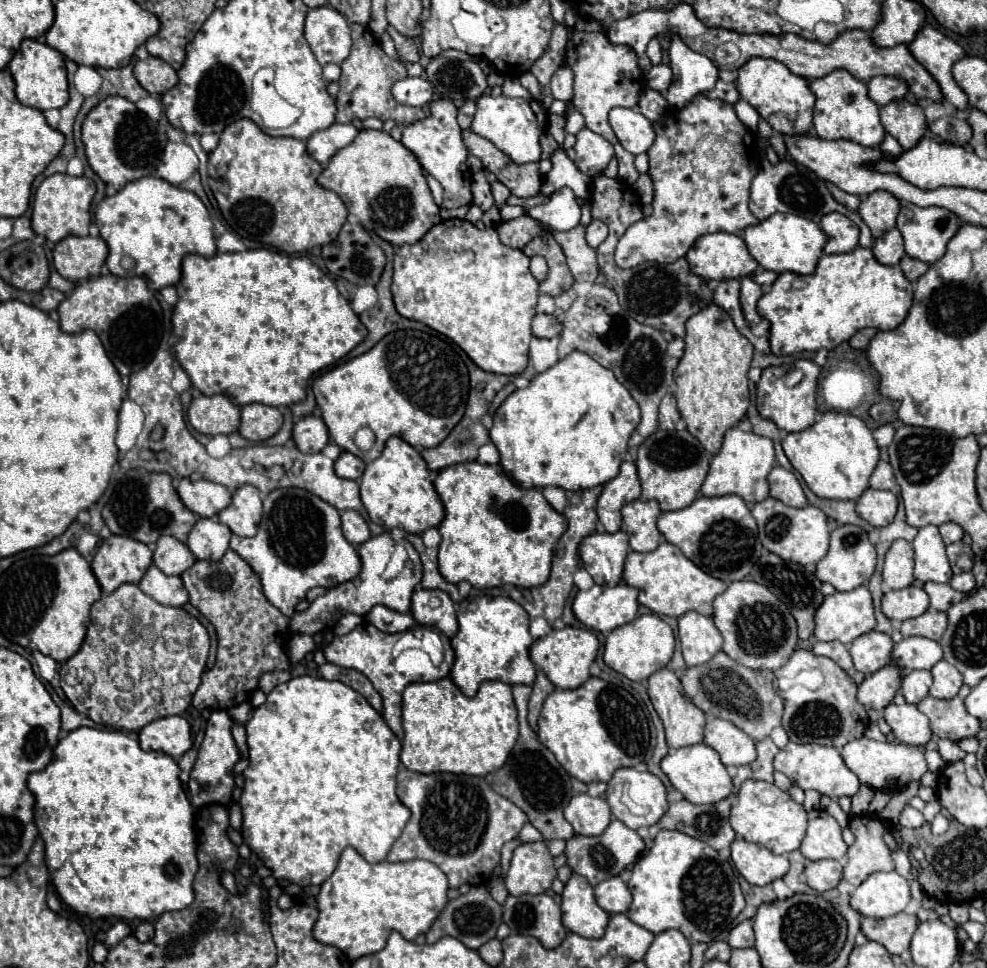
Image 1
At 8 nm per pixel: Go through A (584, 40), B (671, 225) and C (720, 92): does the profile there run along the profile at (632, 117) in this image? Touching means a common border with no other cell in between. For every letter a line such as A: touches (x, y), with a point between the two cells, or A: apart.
A: touches (608, 118)
B: touches (653, 138)
C: apart

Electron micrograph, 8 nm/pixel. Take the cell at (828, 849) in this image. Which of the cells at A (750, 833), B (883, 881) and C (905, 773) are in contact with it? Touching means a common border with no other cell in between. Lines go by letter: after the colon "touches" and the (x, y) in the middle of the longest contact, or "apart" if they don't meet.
A: touches (805, 832)
B: apart
C: apart

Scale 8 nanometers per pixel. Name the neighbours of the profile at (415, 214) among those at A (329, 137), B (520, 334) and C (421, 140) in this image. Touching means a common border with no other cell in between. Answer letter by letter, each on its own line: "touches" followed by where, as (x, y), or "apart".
A: touches (342, 147)
B: touches (423, 236)
C: touches (414, 154)

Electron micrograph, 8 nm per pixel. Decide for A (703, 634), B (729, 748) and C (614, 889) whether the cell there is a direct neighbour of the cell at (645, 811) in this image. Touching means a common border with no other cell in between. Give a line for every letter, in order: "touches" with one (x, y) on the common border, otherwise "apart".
A: apart
B: apart
C: apart

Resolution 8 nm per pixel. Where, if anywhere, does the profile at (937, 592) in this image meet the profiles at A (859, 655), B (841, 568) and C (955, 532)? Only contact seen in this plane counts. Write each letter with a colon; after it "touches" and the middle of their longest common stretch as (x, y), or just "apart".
A: apart
B: apart
C: apart

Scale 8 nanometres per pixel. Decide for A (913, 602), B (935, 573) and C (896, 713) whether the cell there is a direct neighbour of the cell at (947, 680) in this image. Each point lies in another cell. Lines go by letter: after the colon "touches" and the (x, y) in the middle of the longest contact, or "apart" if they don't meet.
A: apart
B: apart
C: apart

